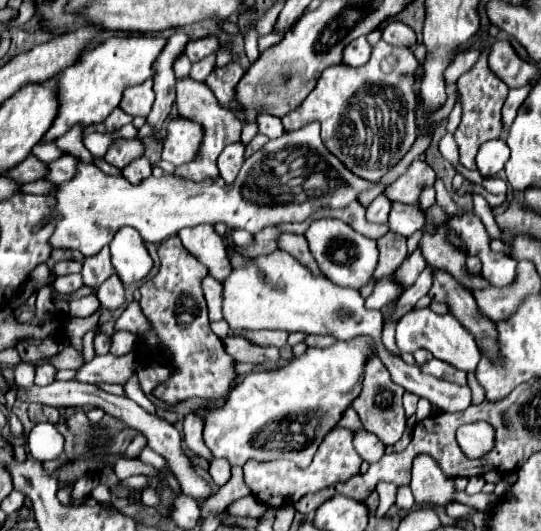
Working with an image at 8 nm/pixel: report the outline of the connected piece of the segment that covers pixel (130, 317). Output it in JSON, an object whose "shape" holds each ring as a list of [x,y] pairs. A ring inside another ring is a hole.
{"shape":[[[130,302],[125,309],[125,317],[120,317],[115,322],[115,330],[126,330],[133,334],[142,334],[148,330],[148,322],[140,310],[138,302]]]}

